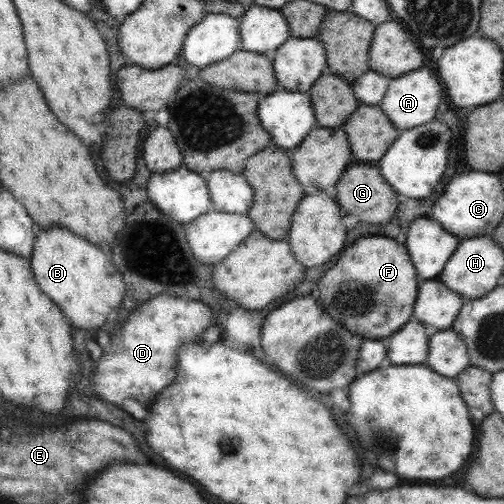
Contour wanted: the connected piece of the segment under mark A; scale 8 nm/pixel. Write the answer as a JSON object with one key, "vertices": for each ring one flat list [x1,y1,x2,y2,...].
{"vertices":[[418,68,390,79,378,107,395,127,395,130,401,132,427,124,436,118,437,104,441,104,443,96,441,86,439,86,437,78,433,76,433,72,429,72,427,68]]}

